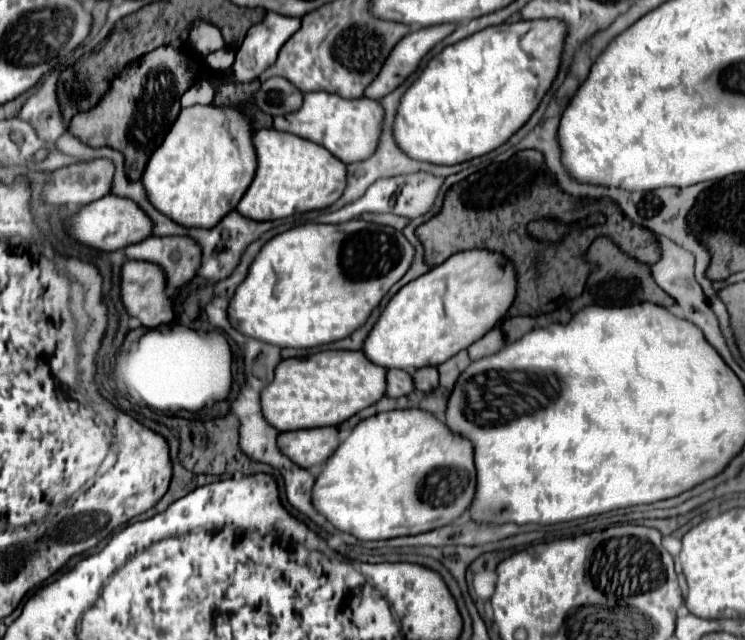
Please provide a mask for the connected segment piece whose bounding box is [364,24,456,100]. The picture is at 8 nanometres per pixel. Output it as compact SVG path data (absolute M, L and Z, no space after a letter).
M438 24L430 28L418 28L408 32L388 54L380 74L366 88L364 96L378 100L390 94L396 86L400 86L420 64L420 60L434 48L440 40L454 32L454 24Z

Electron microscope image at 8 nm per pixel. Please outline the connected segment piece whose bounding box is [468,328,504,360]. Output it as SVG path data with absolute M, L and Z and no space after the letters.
M494 328L468 348L468 356L470 356L470 360L478 360L482 356L490 356L490 354L498 352L502 346L504 346L504 336L502 336L500 328Z

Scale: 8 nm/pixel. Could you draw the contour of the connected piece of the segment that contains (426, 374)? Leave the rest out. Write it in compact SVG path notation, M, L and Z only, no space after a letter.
M432 366L416 370L412 374L412 378L414 378L414 390L418 390L418 392L430 392L438 386L438 372Z

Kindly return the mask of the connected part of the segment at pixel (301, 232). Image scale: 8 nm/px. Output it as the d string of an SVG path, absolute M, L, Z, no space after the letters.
M364 220L296 226L262 246L230 300L228 318L236 322L240 334L280 348L314 348L342 340L366 322L382 296L406 274L412 256L412 244L402 236L402 232L388 226Z

